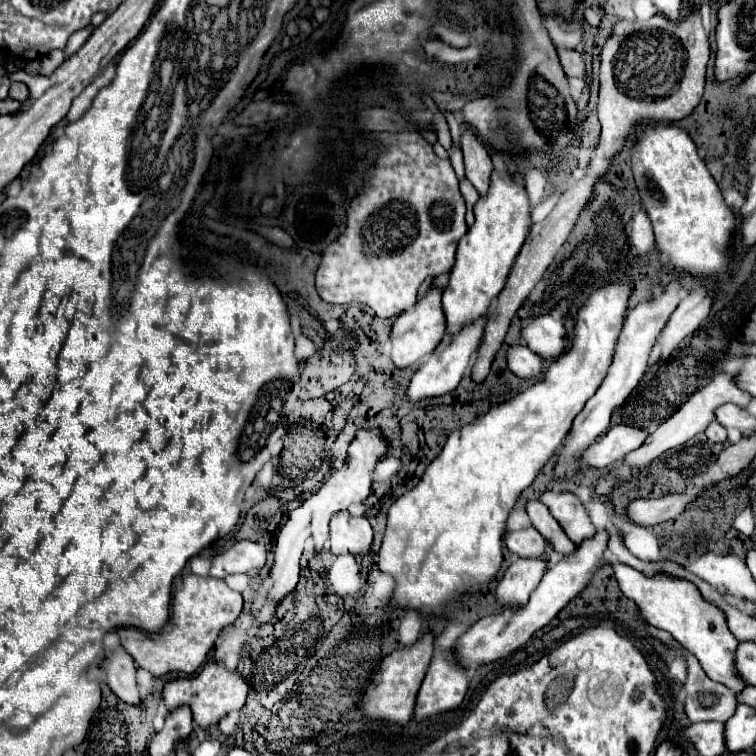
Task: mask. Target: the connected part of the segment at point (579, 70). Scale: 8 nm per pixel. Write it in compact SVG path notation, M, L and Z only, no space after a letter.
M557 48L561 66L565 70L567 76L577 76L577 78L585 78L585 62L581 58L581 54L577 50L567 50L567 48Z

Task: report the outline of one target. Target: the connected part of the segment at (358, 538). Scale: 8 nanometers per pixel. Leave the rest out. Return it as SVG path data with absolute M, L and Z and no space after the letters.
M337 512L331 518L331 552L333 554L365 554L371 548L373 530L365 516Z

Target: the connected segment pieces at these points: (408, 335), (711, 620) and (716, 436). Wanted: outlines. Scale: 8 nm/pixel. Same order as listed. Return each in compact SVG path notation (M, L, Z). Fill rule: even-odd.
M431 286L423 294L421 300L417 300L409 310L405 310L397 316L397 320L393 324L393 332L391 332L391 340L393 340L391 358L393 358L395 366L407 368L411 364L421 362L423 358L427 358L433 352L433 348L445 336L445 314L443 314L443 306L441 306L441 294L443 294L443 288Z
M619 562L611 566L621 592L639 606L641 614L651 626L669 632L679 644L683 644L683 648L699 660L711 680L725 684L735 694L741 694L745 690L747 684L735 670L735 652L739 642L729 632L725 624L725 614L719 608L713 608L713 604L705 604L695 584L689 584L685 580L673 580L667 576L647 578L641 576L641 572L637 572L635 568L629 568Z
M715 420L707 426L705 434L707 434L707 438L713 440L713 442L721 442L721 444L723 444L723 442L727 440L727 430L725 430L719 422L715 422Z

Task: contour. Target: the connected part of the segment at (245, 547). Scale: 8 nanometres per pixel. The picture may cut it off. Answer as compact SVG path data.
M241 540L235 546L231 546L227 552L211 558L209 576L225 578L237 572L261 570L265 566L265 558L267 558L267 548L263 544Z

